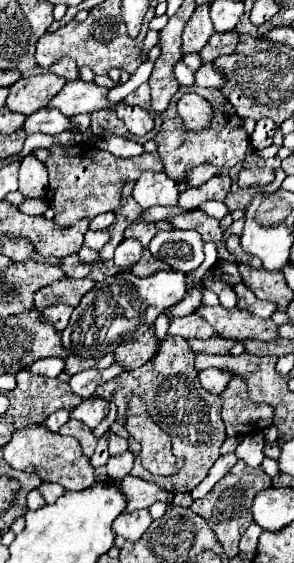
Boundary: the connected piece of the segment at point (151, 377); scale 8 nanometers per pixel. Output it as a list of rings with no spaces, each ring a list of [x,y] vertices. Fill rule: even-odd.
[[[168,335],[162,341],[160,351],[156,353],[156,357],[152,361],[148,361],[140,369],[126,371],[120,377],[114,377],[114,379],[110,379],[110,381],[96,387],[98,397],[108,401],[108,395],[112,395],[112,403],[116,403],[118,417],[116,417],[116,421],[110,429],[130,441],[130,449],[136,455],[130,475],[148,479],[148,481],[160,485],[162,489],[168,489],[168,491],[174,491],[174,493],[190,493],[208,475],[210,467],[220,457],[222,443],[226,441],[224,423],[222,423],[222,417],[220,417],[220,397],[204,391],[204,387],[200,385],[196,373],[198,373],[198,369],[194,367],[192,349],[188,347],[188,341],[182,339],[182,337]],[[128,393],[144,395],[150,417],[172,437],[172,453],[176,457],[184,457],[184,461],[186,461],[178,475],[158,477],[158,475],[152,475],[142,467],[142,463],[140,463],[140,443],[134,441],[134,438],[126,433],[126,429],[122,425],[122,419],[124,419],[124,413],[126,413],[126,395]]]

